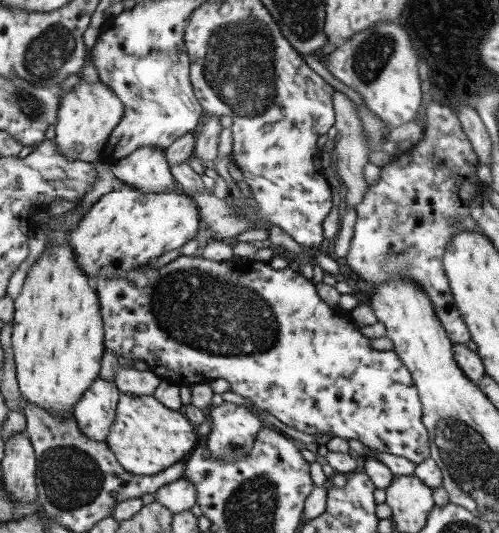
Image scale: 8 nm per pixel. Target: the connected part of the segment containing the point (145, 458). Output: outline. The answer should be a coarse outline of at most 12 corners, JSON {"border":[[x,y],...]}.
{"border":[[121,392],[107,443],[135,475],[187,461],[195,425]]}

